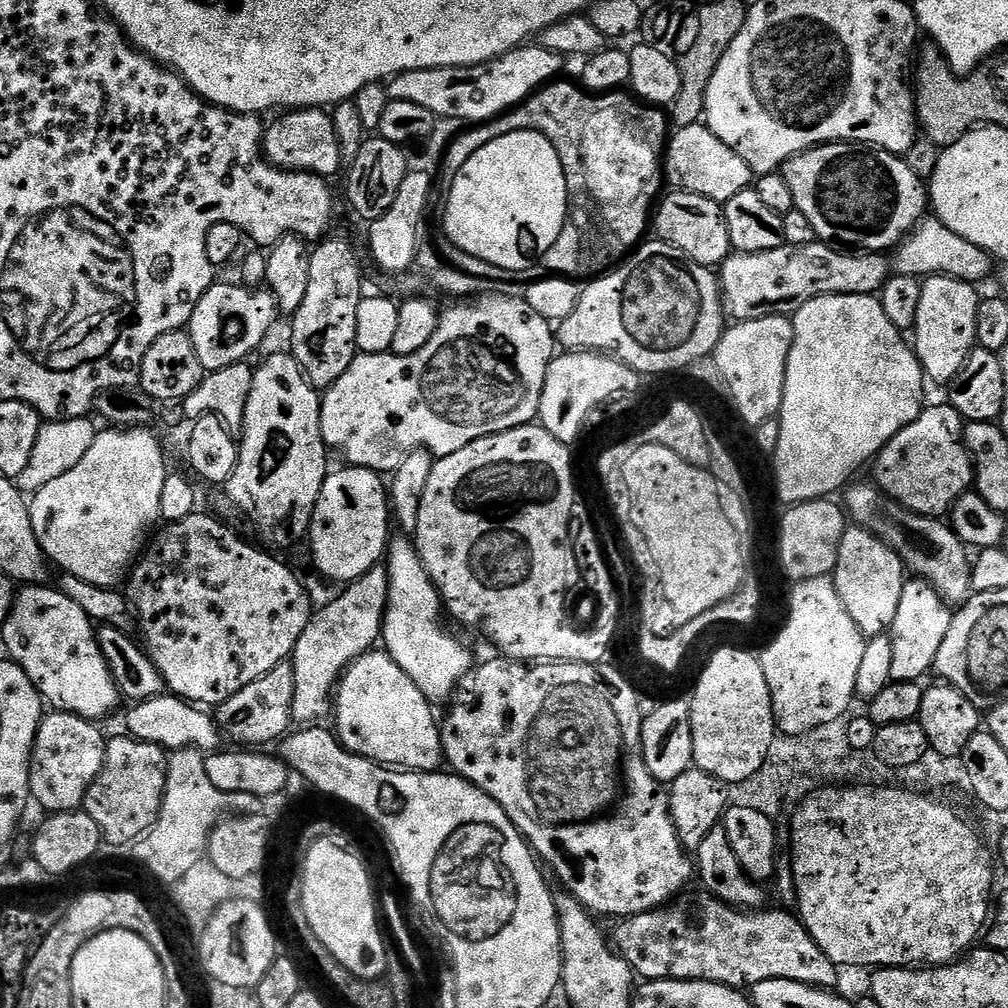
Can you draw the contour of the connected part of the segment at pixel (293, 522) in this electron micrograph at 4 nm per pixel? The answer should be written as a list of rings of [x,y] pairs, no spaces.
[[[287,351],[276,352],[269,360],[262,361],[258,366],[255,365],[252,381],[248,386],[249,392],[248,401],[245,404],[244,425],[238,436],[240,453],[238,454],[238,462],[234,466],[234,472],[230,474],[230,478],[228,479],[226,491],[228,491],[229,498],[236,503],[237,510],[252,523],[252,532],[257,536],[255,539],[259,541],[265,549],[276,550],[272,548],[292,548],[300,539],[303,541],[305,537],[307,537],[308,530],[312,527],[312,515],[314,514],[314,506],[318,502],[318,494],[322,490],[324,479],[330,474],[330,467],[328,468],[329,453],[326,451],[326,445],[322,438],[322,430],[320,429],[320,401],[322,396],[302,374],[298,362]]]

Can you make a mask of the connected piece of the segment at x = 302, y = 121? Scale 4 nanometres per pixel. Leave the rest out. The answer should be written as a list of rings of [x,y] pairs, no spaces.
[[[298,108],[277,116],[280,117],[264,130],[264,159],[285,172],[310,172],[314,176],[332,178],[339,164],[342,164],[342,157],[331,115],[323,108]]]

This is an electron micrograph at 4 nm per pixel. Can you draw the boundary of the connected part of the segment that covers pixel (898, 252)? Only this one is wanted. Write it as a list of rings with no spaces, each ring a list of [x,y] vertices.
[[[925,218],[896,245],[890,264],[897,276],[914,276],[927,278],[930,276],[949,276],[955,280],[965,280],[967,284],[979,285],[979,280],[988,276],[990,257],[978,246],[966,242],[966,238],[958,238],[954,230],[950,230],[941,220]]]

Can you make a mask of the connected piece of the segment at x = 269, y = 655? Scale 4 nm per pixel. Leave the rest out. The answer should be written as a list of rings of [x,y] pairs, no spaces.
[[[197,510],[191,516],[182,518],[182,522],[163,525],[164,529],[153,538],[149,548],[147,545],[143,549],[142,555],[135,561],[134,567],[127,577],[126,600],[134,613],[135,623],[138,628],[140,624],[140,632],[144,635],[142,647],[164,680],[165,689],[171,695],[178,696],[193,706],[209,706],[208,704],[218,706],[222,702],[234,698],[234,694],[238,694],[238,690],[250,686],[250,682],[258,682],[258,678],[262,678],[262,674],[270,674],[270,670],[274,670],[274,666],[285,663],[291,657],[298,638],[302,637],[308,619],[314,612],[314,605],[312,606],[308,601],[308,592],[304,589],[303,582],[282,561],[272,557],[275,555],[261,550],[255,543],[252,545],[247,544],[244,540],[239,540],[222,521],[215,520],[212,516],[203,516],[202,512]]]

